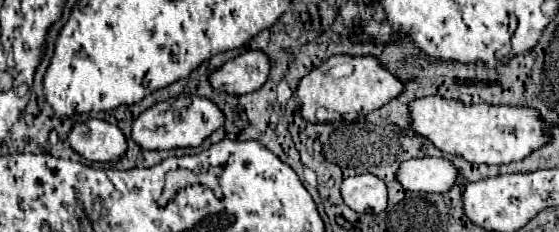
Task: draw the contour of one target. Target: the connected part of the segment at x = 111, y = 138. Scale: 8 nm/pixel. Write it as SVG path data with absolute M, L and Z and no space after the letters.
M91 118L91 130L85 124L69 132L71 148L91 162L119 162L127 152L127 138L119 126Z

